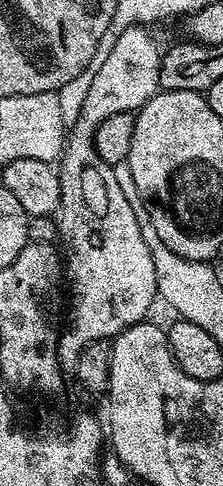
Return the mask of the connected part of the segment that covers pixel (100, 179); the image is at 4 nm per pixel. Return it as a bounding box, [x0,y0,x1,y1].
[57,24,161,374]

